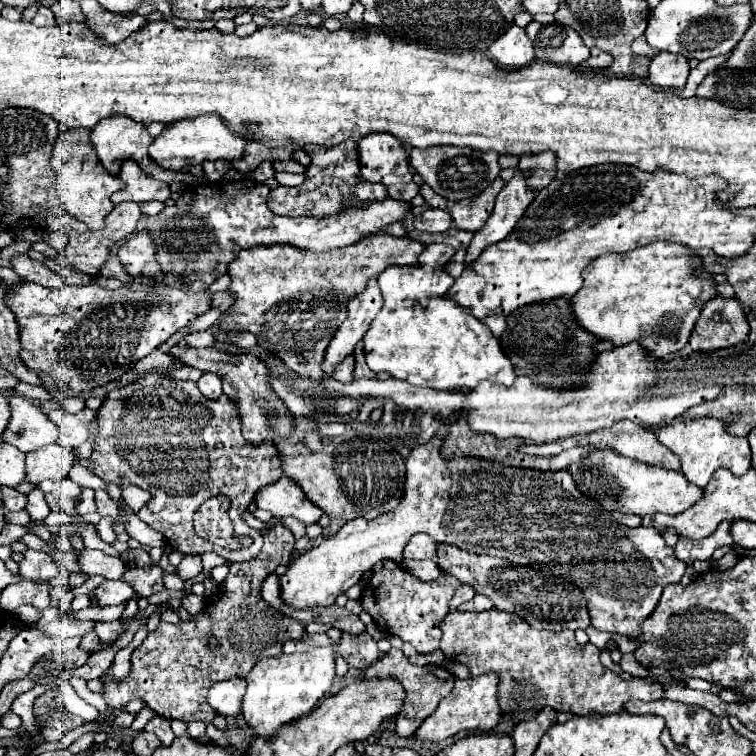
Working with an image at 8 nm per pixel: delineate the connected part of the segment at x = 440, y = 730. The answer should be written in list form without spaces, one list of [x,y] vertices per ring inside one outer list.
[[[484,673],[470,679],[456,679],[452,693],[446,695],[438,709],[420,725],[416,737],[422,741],[442,741],[454,737],[460,731],[490,731],[500,721],[498,685],[500,677],[496,673]]]

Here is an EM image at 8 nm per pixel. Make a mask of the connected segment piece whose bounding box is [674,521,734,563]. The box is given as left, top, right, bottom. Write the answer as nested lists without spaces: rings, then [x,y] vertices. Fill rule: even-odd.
[[[722,521],[720,527],[716,529],[714,535],[706,537],[706,539],[678,539],[674,551],[676,551],[676,557],[684,563],[692,563],[694,559],[700,559],[700,561],[706,561],[712,557],[712,553],[722,547],[722,545],[732,545],[734,539],[730,535],[730,521]]]

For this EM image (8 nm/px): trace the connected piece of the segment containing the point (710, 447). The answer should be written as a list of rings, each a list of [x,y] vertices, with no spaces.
[[[686,419],[658,429],[658,441],[666,445],[670,451],[680,455],[684,477],[698,485],[706,487],[712,479],[712,473],[720,467],[730,469],[734,475],[744,475],[750,469],[750,447],[746,437],[734,437],[726,431],[726,423],[722,419]]]

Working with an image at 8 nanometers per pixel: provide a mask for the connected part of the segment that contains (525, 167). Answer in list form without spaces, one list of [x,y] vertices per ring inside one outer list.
[[[552,151],[522,155],[518,169],[526,175],[526,183],[532,189],[544,189],[556,175],[556,155],[552,155]]]

